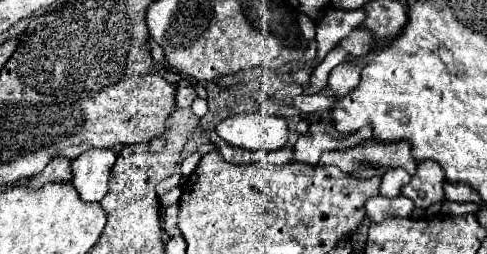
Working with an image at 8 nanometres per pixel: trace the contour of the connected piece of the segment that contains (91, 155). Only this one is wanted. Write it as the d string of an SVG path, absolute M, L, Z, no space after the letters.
M87 150L81 158L73 160L73 180L79 196L85 202L99 202L107 194L107 182L111 168L117 160L117 152L109 150Z

